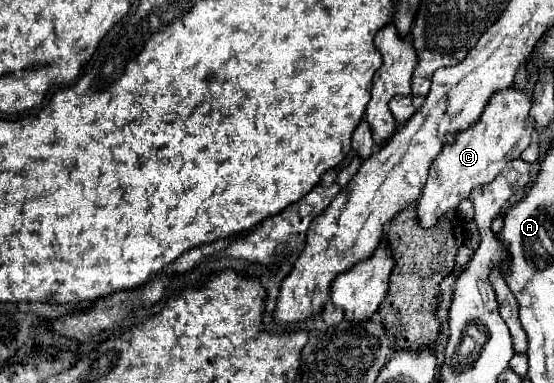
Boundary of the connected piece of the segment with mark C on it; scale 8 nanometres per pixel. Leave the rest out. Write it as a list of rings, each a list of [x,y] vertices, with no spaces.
[[[515,86],[499,90],[497,94],[493,94],[493,98],[489,98],[489,104],[481,112],[481,118],[471,128],[457,132],[453,142],[443,144],[441,154],[429,168],[427,184],[417,202],[419,224],[423,228],[433,228],[437,220],[445,212],[455,210],[475,186],[493,182],[493,178],[505,168],[505,164],[511,158],[517,158],[529,146],[533,138],[531,134],[535,130],[535,120],[529,114],[531,96],[533,94]]]

